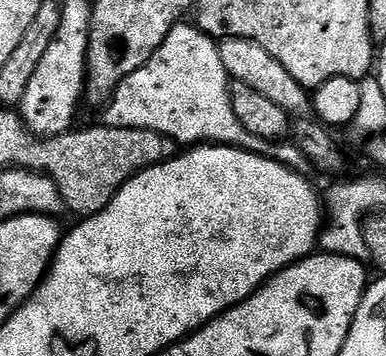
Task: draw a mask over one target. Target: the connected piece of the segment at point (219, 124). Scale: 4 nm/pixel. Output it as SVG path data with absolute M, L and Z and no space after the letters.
M180 24L172 28L169 36L165 36L165 44L161 44L161 48L147 64L120 84L115 97L105 107L107 113L105 122L113 128L145 128L153 132L161 132L173 139L176 144L238 146L239 149L248 150L257 156L277 160L278 163L285 164L290 170L297 171L303 177L310 177L314 166L308 157L294 146L294 143L261 140L260 137L253 136L245 132L245 128L241 128L241 120L233 116L231 84L232 79L228 78L225 64L221 62L219 42L194 24Z

